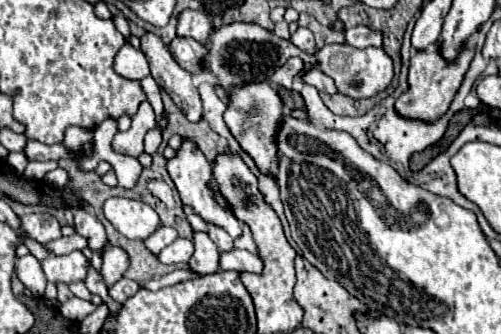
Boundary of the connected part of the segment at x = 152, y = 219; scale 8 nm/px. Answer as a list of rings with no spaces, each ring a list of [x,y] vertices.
[[[128,197],[106,199],[104,215],[128,239],[144,241],[160,225],[160,219],[150,205]]]

